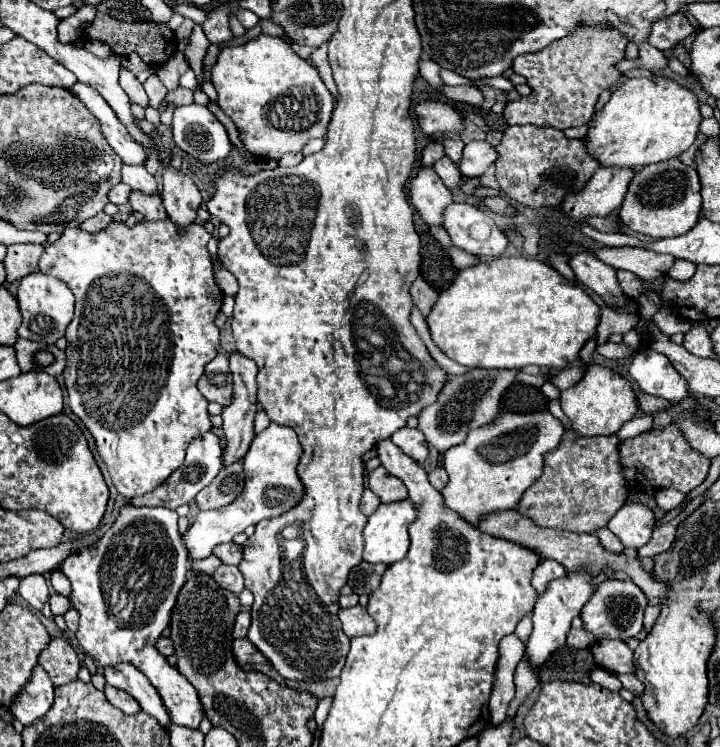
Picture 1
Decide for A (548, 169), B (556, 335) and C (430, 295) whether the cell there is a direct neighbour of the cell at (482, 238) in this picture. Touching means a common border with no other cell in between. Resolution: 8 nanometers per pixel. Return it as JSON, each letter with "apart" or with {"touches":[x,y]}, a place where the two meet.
{"A":"apart","B":{"touches":[493,257]},"C":"apart"}

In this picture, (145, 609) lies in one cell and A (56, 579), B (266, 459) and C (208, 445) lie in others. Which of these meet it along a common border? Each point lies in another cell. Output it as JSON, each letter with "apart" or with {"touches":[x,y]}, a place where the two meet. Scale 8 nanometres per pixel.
{"A":{"touches":[68,581]},"B":{"touches":[184,547]},"C":{"touches":[151,506]}}

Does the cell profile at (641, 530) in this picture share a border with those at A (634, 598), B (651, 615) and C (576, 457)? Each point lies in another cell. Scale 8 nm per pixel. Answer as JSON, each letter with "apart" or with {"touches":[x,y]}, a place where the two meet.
{"A":"apart","B":"apart","C":{"touches":[615,513]}}

